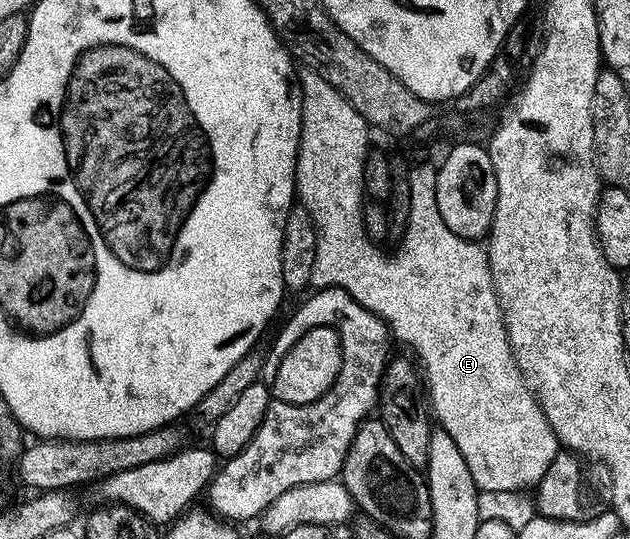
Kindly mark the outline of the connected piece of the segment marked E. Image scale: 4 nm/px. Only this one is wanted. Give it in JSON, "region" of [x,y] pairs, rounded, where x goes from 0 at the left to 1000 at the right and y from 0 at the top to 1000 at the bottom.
{"region":[[[490,128],[483,139],[478,139],[475,156],[478,161],[478,250],[476,276],[471,282],[471,340],[468,354],[475,364],[476,378],[483,380],[484,388],[494,395],[497,412],[502,417],[500,503],[490,519],[492,531],[498,538],[537,534],[556,544],[570,564],[598,583],[617,605],[619,612],[627,620],[629,631],[632,625],[633,631],[644,633],[662,653],[663,664],[660,662],[660,668],[671,686],[671,707],[678,716],[678,744],[684,753],[689,776],[719,811],[725,829],[732,833],[732,840],[760,911],[838,909],[844,902],[846,889],[857,889],[867,878],[870,866],[879,855],[881,844],[889,839],[890,824],[808,635],[808,623],[802,612],[802,586],[795,583],[795,564],[786,540],[784,514],[779,510],[775,464],[762,449],[749,442],[722,436],[710,421],[710,414],[703,412],[703,403],[697,391],[694,393],[694,417],[687,417],[687,421],[662,421],[662,429],[652,429],[649,440],[640,440],[640,445],[622,464],[625,468],[617,473],[605,464],[605,458],[581,436],[576,393],[579,369],[576,314],[579,293],[586,282],[586,269],[583,269],[584,226],[579,217],[563,206],[562,195],[535,163],[519,154],[502,132]]]}

